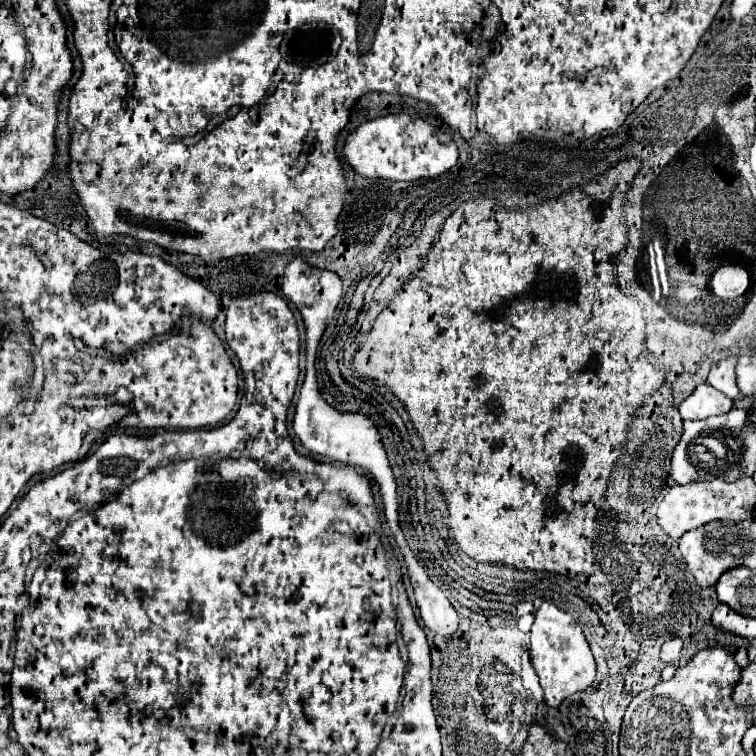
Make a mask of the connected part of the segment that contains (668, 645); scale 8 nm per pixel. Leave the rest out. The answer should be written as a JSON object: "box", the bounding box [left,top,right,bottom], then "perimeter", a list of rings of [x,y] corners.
{"box":[660,638,682,664],"perimeter":[[[672,638],[672,640],[664,642],[662,652],[660,652],[662,662],[666,662],[666,664],[674,664],[674,662],[678,660],[678,656],[680,656],[680,650],[682,650],[682,640],[680,640],[680,638]]]}

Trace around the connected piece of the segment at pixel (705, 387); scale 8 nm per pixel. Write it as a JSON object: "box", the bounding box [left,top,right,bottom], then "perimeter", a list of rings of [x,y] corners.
{"box":[680,382,734,420],"perimeter":[[[704,382],[680,404],[680,414],[684,420],[704,420],[728,412],[732,404],[734,402],[726,394],[714,390],[708,382]]]}

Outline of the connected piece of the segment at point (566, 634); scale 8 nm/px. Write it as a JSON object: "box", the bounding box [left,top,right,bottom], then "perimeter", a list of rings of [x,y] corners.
{"box":[530,602,596,708],"perimeter":[[[544,602],[536,612],[530,638],[532,638],[532,648],[530,648],[532,662],[540,678],[540,686],[544,690],[544,702],[548,706],[554,708],[560,706],[568,696],[586,690],[594,682],[596,678],[594,656],[582,634],[582,628],[570,614],[558,610],[552,602]]]}

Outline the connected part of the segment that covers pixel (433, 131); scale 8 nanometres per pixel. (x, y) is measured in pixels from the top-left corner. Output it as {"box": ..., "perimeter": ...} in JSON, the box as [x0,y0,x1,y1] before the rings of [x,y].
{"box":[342,114,458,182],"perimeter":[[[390,114],[368,120],[352,130],[342,148],[346,164],[364,178],[390,178],[412,182],[420,178],[436,178],[449,171],[458,162],[458,146],[452,136],[438,136],[438,128],[408,114]]]}

